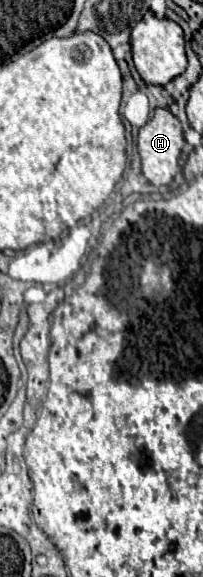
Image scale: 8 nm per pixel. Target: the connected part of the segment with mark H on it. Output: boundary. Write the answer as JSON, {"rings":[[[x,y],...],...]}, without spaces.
{"rings":[[[156,108],[154,116],[148,120],[146,126],[140,128],[138,134],[138,152],[142,160],[142,174],[154,184],[154,186],[166,186],[172,182],[174,174],[180,170],[178,168],[178,158],[182,154],[186,140],[182,132],[180,120],[166,108]]]}

